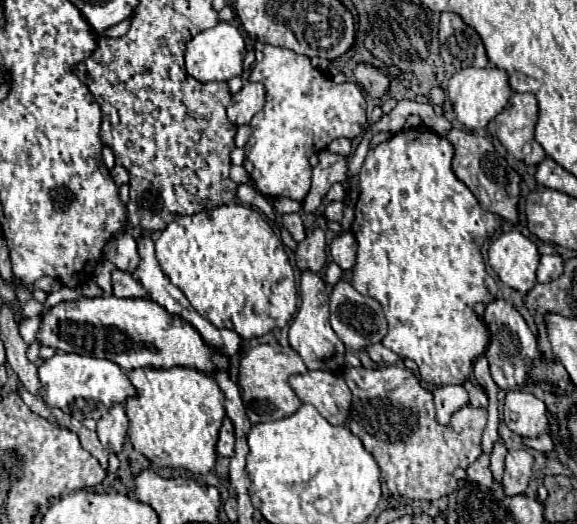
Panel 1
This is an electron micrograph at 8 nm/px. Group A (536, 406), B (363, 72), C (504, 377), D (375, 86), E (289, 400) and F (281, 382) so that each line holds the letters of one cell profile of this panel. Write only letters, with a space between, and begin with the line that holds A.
A
B D
C
E F

